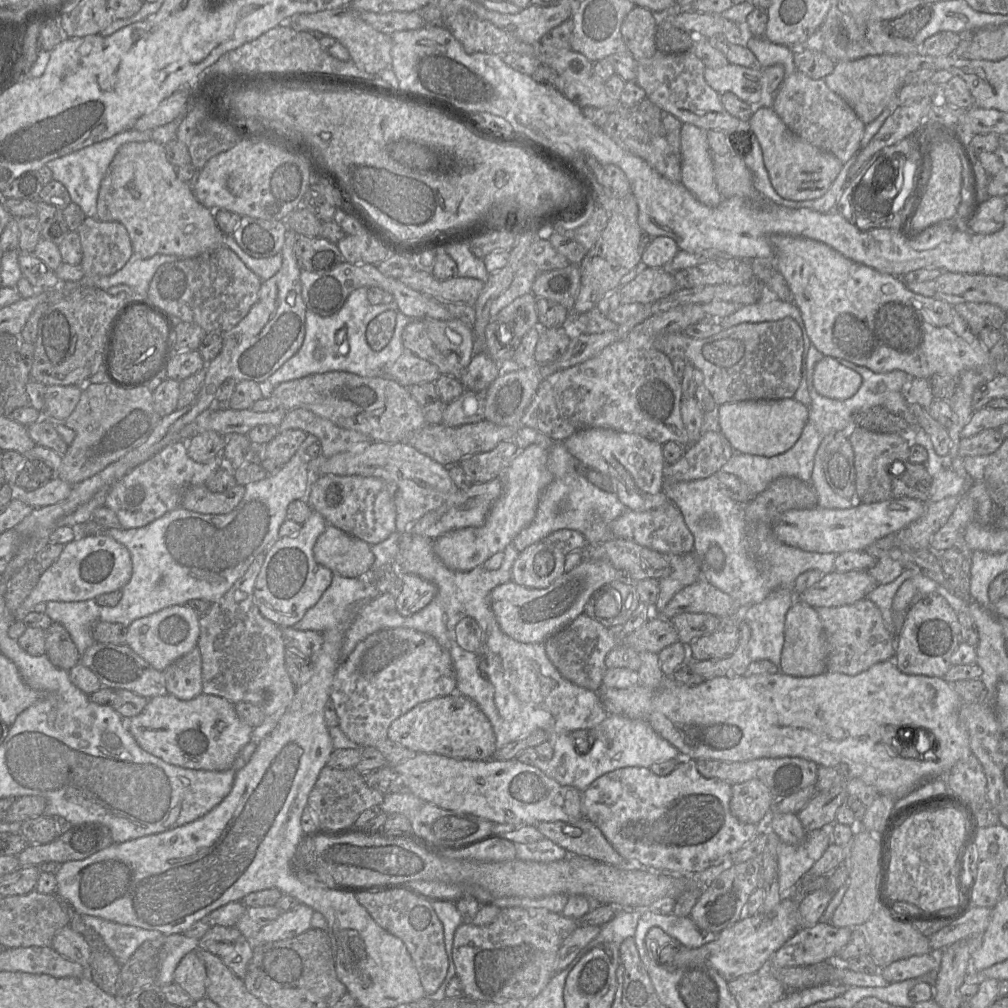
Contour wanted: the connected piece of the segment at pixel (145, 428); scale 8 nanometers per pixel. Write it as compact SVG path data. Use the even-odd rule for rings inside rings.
M108 381L98 384L86 383L81 389L79 402L71 415L63 422L76 435L66 453L62 456L62 462L57 475L58 478L71 485L76 485L92 477L137 448L146 441L162 418L154 408L153 392L146 385L125 389L115 386Z

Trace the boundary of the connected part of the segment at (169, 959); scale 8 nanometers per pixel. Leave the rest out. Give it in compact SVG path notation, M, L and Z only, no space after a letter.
M184 933L166 936L160 949L159 969L155 983L159 986L174 983L174 972L180 960L189 952L198 950L198 940Z

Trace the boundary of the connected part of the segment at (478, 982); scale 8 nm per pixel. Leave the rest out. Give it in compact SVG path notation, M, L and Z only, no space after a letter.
M508 907L501 909L495 920L488 925L475 926L471 923L461 924L456 929L454 934L452 958L456 968L456 977L460 979L464 995L474 1000L495 1003L502 1003L508 999L535 998L547 986L551 978L555 975L558 950L564 941L578 928L578 921L579 920L565 917L560 913L550 912L545 908Z

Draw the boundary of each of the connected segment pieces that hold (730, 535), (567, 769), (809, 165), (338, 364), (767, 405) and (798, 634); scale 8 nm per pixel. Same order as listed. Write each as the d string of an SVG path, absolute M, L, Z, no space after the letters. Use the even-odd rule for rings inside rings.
M718 476L675 483L664 483L663 493L675 504L683 514L685 524L694 536L693 553L700 560L701 579L731 596L743 609L762 602L772 591L779 587L790 588L797 577L808 570L819 570L824 574L834 570L835 553L817 553L802 550L797 547L780 542L772 533L768 524L755 523L748 528L745 520L745 504L733 500L720 486ZM712 546L718 546L725 555L724 565L721 569L709 566L704 557Z
M410 531L402 533L392 570L400 578L404 574L412 574L430 581L437 589L436 595L428 605L411 616L402 616L398 613L395 605L396 594L385 592L369 599L362 604L345 634L341 648L342 660L353 651L359 642L382 629L406 627L431 635L450 653L456 674L456 693L473 700L489 719L496 737L496 748L503 748L532 732L544 730L553 747L553 757L548 762L540 759L534 760L533 767L544 772L560 785L572 786L582 793L596 779L617 769L626 767L650 769L652 765L668 760L677 760L679 764L682 758L680 751L657 734L648 722L609 714L598 698L598 693L564 678L549 659L544 643L519 642L501 630L491 609L489 597L494 588L511 581L512 567L519 554L514 544L510 543L504 550L504 560L500 568L487 570L482 565L470 571L455 571L445 566L435 554L433 539L415 535ZM579 729L587 731L584 749L581 749L580 754L571 741L571 733Z
M772 107L760 108L752 113L748 132L755 134L762 149L770 182L784 199L804 201L823 196L843 167L835 155L813 146L792 133Z
M368 288L354 290L342 308L331 316L321 316L307 309L302 346L269 376L266 388L272 389L283 382L331 371L349 372L363 377L383 376L384 367L407 351L402 334L413 319L401 312L395 300L388 304L371 305L367 298ZM315 350L323 352L321 360L315 359Z
M793 398L746 400L717 406L720 432L735 452L772 457L790 449L808 420L808 407Z
M796 600L788 610L784 624L784 645L779 672L795 677L811 677L827 669L828 643L815 608Z

